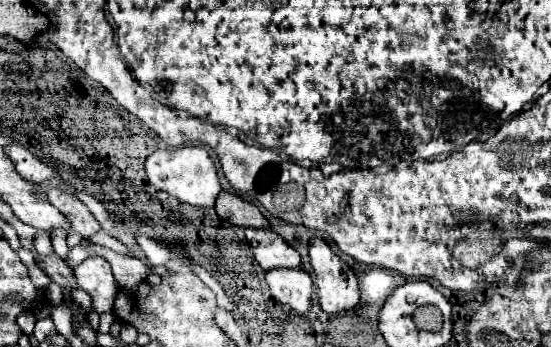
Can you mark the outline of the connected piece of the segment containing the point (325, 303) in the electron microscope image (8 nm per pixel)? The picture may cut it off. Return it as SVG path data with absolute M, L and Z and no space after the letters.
M323 238L311 240L309 258L317 274L321 308L329 314L355 308L361 298L359 282L353 270L337 254L333 254L331 246Z

